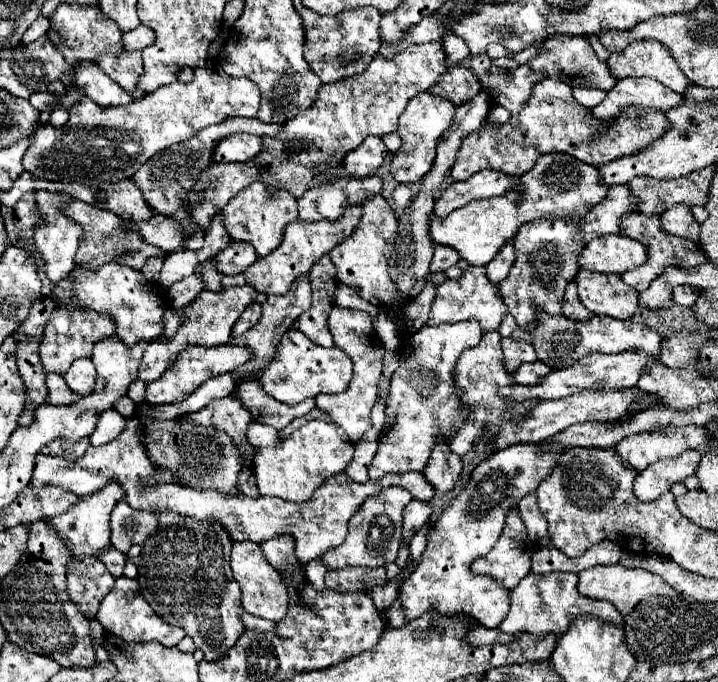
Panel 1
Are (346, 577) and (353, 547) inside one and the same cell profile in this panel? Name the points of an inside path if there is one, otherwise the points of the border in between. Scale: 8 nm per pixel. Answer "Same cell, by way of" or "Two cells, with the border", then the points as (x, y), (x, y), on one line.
Two cells, with the border (328, 571), (340, 570), (341, 568), (346, 568), (347, 566), (367, 568), (385, 567)

